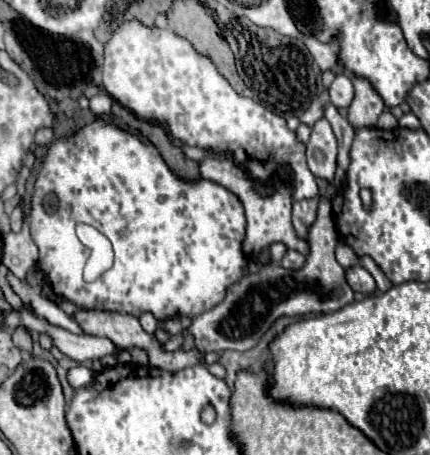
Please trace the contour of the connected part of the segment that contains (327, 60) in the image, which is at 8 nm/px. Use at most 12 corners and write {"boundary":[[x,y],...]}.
{"boundary":[[339,35],[327,43],[307,39],[321,71],[335,67],[339,59]]}

